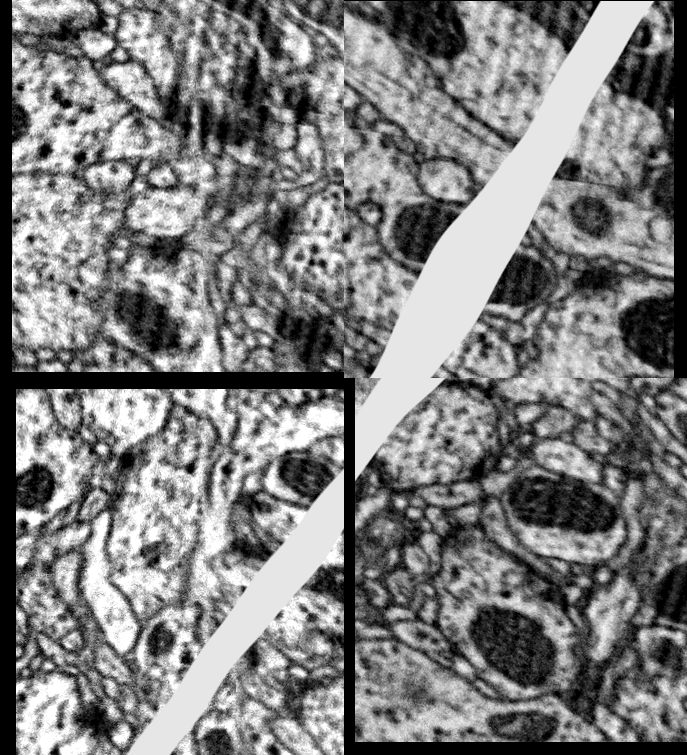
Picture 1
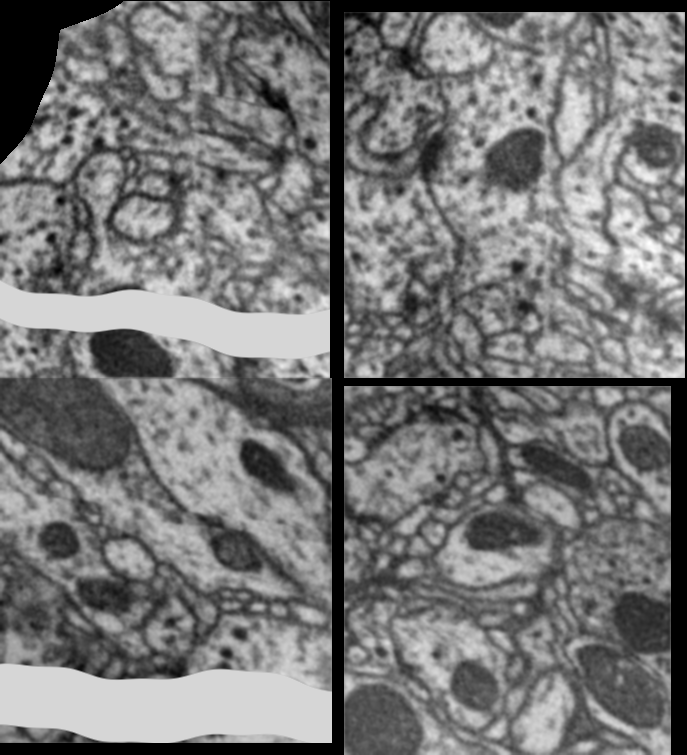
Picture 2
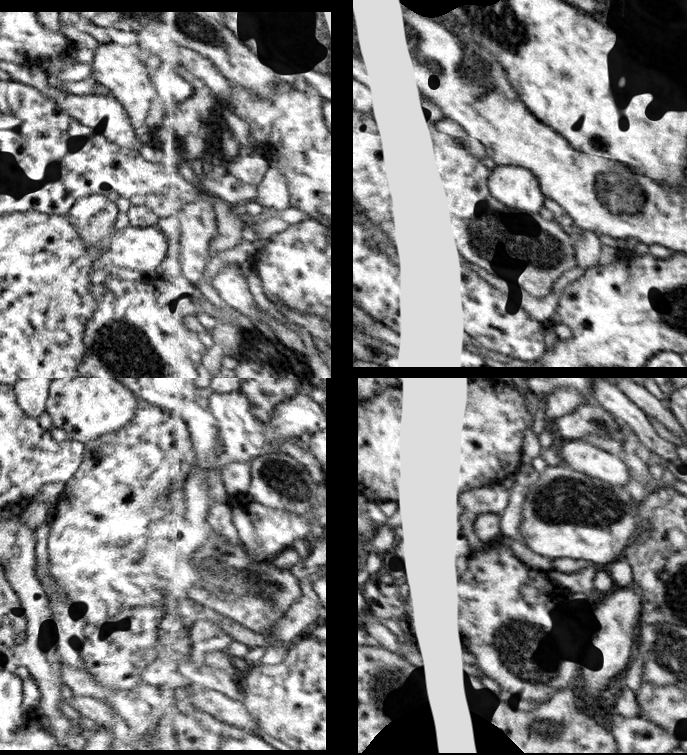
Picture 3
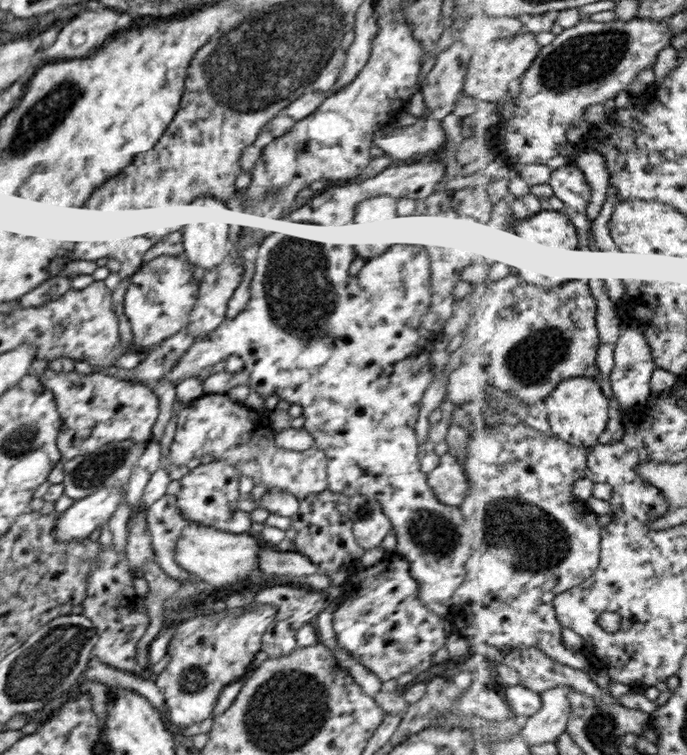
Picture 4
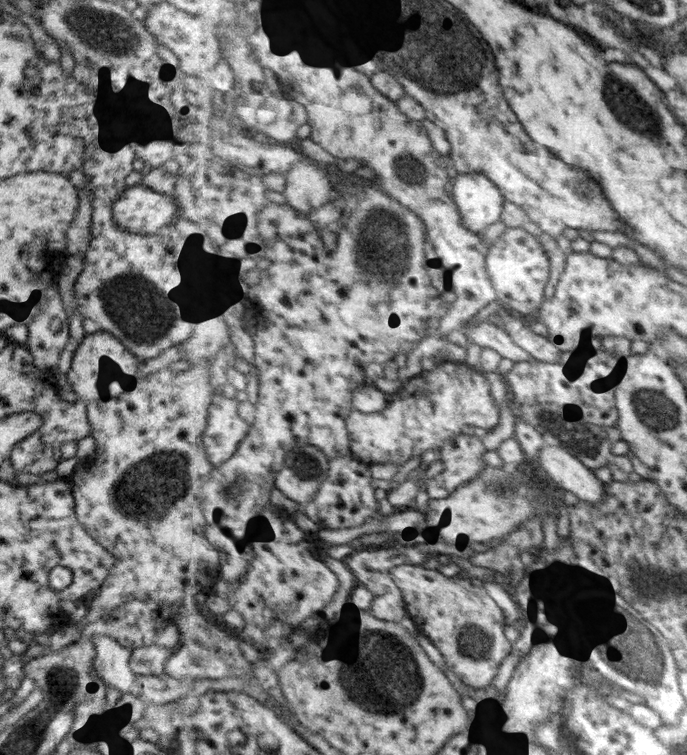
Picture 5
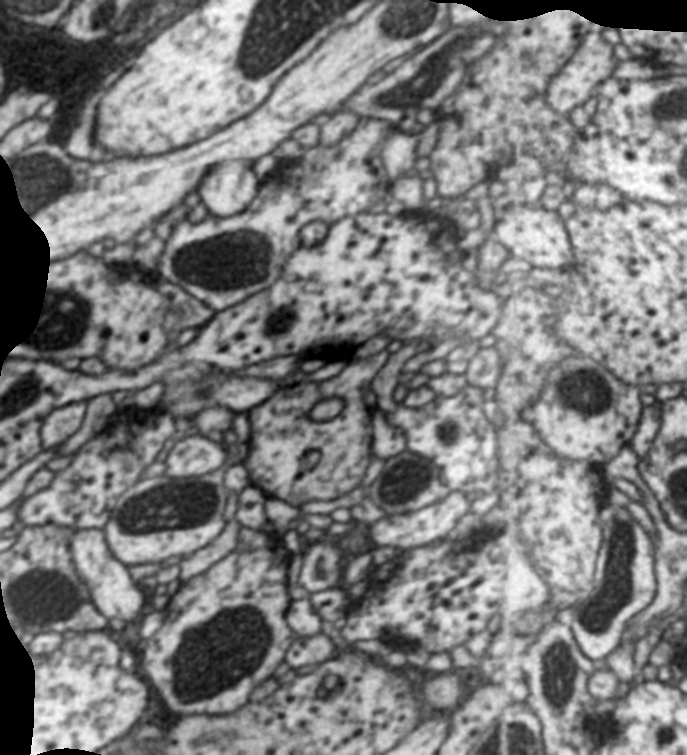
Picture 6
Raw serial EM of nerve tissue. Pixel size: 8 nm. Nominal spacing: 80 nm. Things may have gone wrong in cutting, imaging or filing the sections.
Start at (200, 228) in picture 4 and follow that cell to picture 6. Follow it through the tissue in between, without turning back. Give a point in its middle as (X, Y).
(225, 191)

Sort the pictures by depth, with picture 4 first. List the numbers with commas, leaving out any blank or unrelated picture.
4, 5, 2, 3, 1, 6

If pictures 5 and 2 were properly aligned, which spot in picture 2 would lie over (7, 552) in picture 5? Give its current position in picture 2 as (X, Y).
(361, 242)

